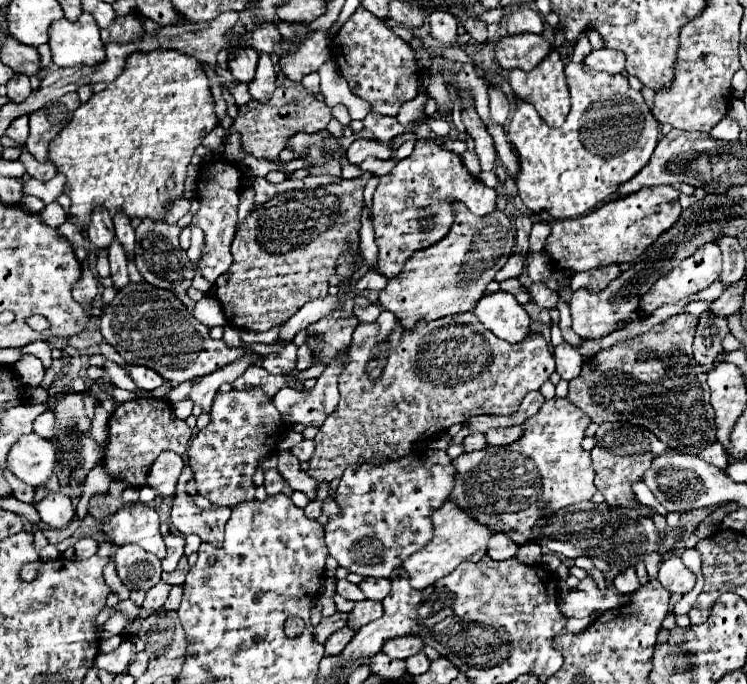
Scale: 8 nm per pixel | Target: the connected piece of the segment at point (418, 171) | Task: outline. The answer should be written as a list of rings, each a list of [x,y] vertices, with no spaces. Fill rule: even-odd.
[[[418,139],[412,155],[398,161],[388,175],[380,177],[380,185],[374,193],[372,215],[378,245],[378,273],[386,279],[396,277],[398,269],[402,269],[414,251],[432,247],[446,237],[454,223],[454,207],[450,203],[462,202],[474,215],[486,217],[494,211],[494,199],[496,191],[470,175],[460,155],[446,151],[438,143]]]

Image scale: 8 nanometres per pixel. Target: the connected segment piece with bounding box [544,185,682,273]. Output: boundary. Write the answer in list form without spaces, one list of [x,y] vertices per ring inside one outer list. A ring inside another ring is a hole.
[[[672,185],[640,189],[604,203],[586,217],[554,221],[544,251],[548,253],[554,269],[572,273],[600,269],[612,263],[628,263],[642,255],[644,249],[648,249],[664,231],[674,227],[680,215],[682,207],[678,201],[678,191]]]

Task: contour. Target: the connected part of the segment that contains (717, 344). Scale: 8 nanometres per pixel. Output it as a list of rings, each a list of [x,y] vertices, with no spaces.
[[[704,311],[698,319],[698,329],[694,337],[694,359],[702,365],[704,373],[714,369],[714,361],[722,351],[722,339],[730,333],[726,317],[710,317]]]

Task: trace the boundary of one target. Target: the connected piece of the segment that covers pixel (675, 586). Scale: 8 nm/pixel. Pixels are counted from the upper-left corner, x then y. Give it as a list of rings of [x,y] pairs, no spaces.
[[[670,555],[664,559],[660,571],[658,571],[658,581],[670,591],[670,593],[688,593],[696,585],[696,575],[682,563],[680,557]]]

